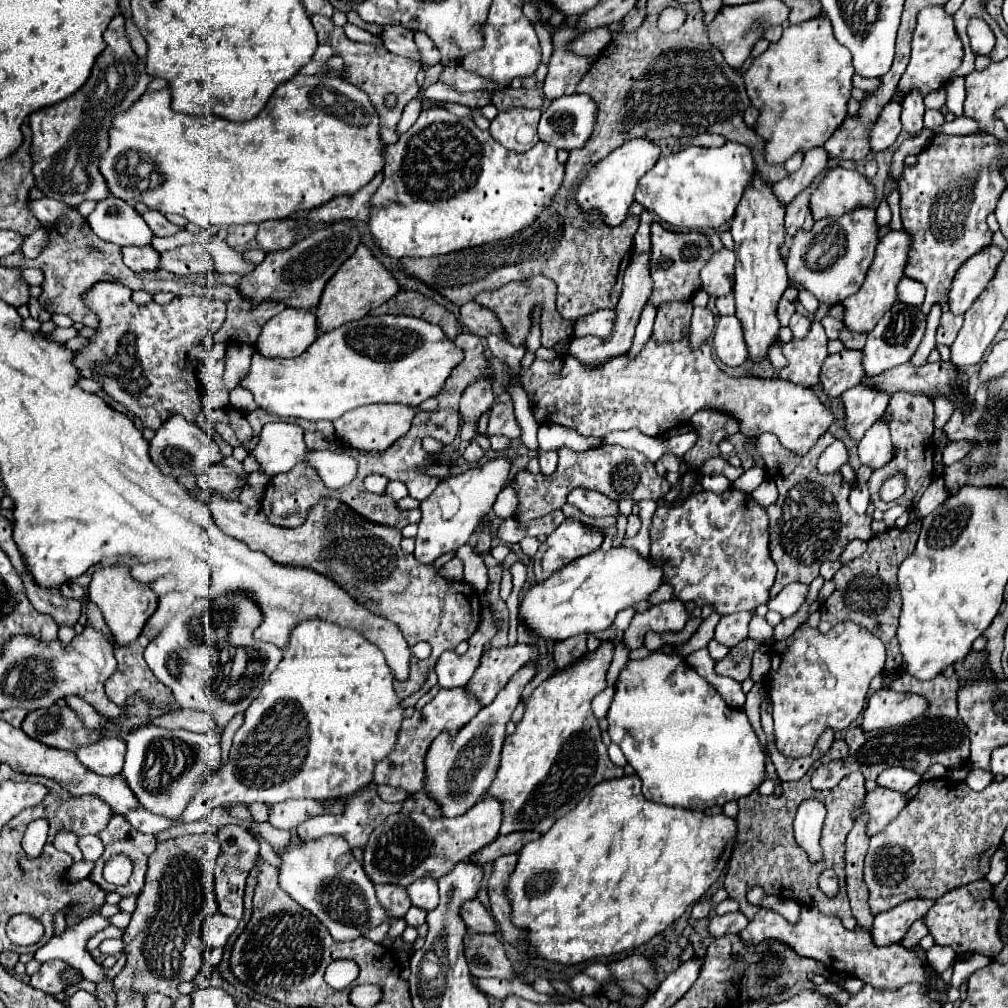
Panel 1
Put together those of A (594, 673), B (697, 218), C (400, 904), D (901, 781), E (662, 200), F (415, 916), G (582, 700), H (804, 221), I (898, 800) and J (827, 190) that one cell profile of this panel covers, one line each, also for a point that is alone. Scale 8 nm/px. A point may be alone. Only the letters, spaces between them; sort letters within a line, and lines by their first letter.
A G
B E
C
D
F
H
I
J

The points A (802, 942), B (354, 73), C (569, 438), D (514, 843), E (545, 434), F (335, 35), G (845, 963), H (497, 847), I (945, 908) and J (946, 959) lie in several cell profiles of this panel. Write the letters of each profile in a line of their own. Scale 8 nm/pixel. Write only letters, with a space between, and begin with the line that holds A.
A G
B F
C E
D H
I
J

